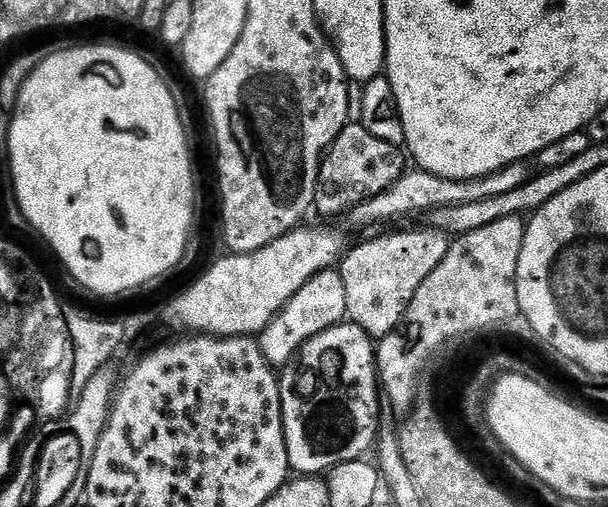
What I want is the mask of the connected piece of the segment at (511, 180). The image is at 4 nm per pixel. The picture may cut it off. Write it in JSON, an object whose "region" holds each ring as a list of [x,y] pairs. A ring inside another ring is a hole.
{"region":[[[530,161],[513,163],[479,179],[445,179],[430,171],[410,169],[384,193],[365,199],[361,205],[355,207],[349,212],[348,219],[354,223],[362,223],[365,219],[394,219],[397,215],[414,215],[417,211],[429,213],[435,207],[452,207],[455,203],[468,205],[472,201],[484,200],[487,197],[500,197],[500,193],[512,193],[512,189],[520,189],[520,185],[533,179],[535,174],[535,164]]]}

